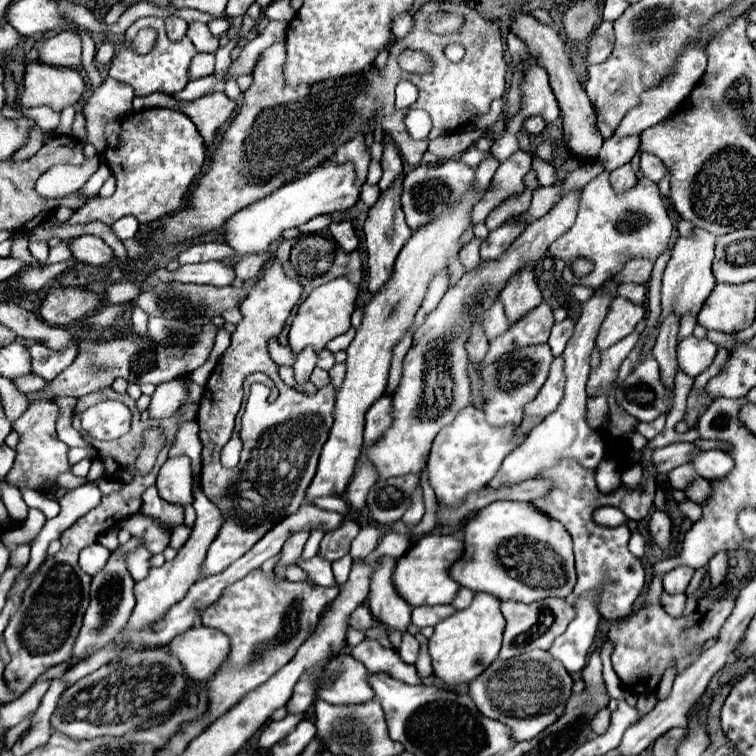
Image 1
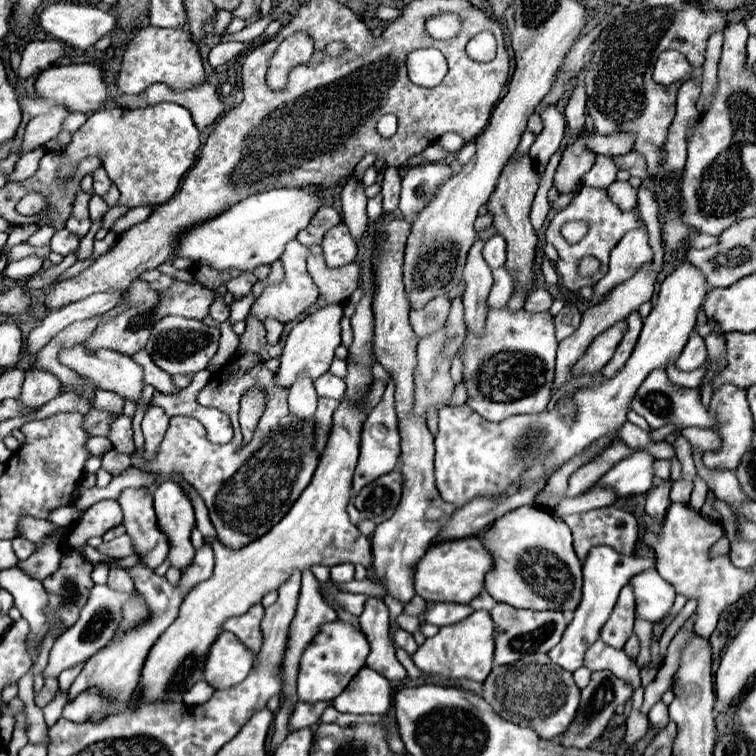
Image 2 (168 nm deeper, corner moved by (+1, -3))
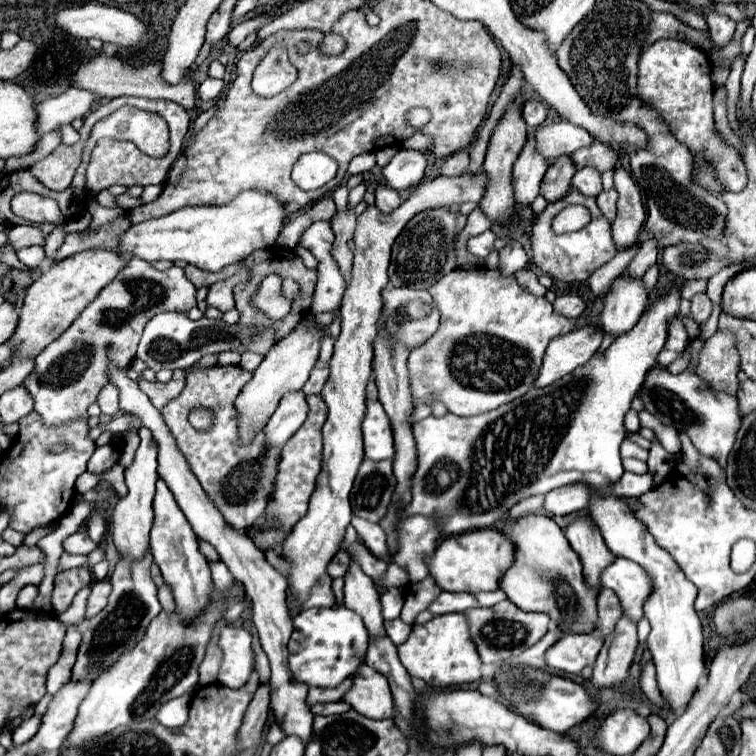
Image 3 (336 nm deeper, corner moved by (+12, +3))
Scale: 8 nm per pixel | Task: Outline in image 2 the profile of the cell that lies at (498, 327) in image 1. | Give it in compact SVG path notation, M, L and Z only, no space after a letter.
M505 266L495 268L493 278L495 278L495 282L493 282L491 294L487 298L487 304L491 308L501 308L507 304L507 300L511 298L513 290L515 290L515 278L513 278L513 272L509 272Z

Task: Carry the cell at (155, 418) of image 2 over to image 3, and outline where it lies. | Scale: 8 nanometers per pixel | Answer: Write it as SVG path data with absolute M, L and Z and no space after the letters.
M144 426L138 430L140 434L140 446L136 450L134 462L126 468L126 486L128 486L128 494L124 498L120 498L114 506L112 512L112 524L114 524L114 544L120 552L120 556L128 556L132 554L132 558L142 558L144 552L148 550L148 532L152 528L152 498L154 498L154 484L158 480L156 474L156 444L152 440L150 430L146 430Z

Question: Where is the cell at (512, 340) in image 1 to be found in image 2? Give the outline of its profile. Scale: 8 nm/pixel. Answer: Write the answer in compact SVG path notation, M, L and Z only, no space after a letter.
M537 286L525 300L525 310L527 312L545 312L551 308L551 294L547 292L547 288Z

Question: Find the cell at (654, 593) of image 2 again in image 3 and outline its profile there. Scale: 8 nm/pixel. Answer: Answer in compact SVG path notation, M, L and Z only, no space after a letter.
M616 558L602 572L602 586L614 590L622 602L622 610L630 622L638 622L644 616L644 602L652 594L652 578L636 562Z

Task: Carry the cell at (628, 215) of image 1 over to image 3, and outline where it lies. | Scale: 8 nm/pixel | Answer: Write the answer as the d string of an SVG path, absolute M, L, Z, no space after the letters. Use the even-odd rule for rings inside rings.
M572 190L564 198L548 204L546 210L536 218L536 224L532 226L532 258L534 258L536 266L544 274L550 274L552 278L562 280L562 282L584 282L596 268L604 266L612 258L606 254L614 254L614 250L616 248L614 248L614 242L610 236L610 222L604 218L604 214L600 214L600 208L596 206L596 198L584 198L584 194L580 194L578 190ZM570 204L586 206L592 214L592 220L588 226L584 226L578 232L556 236L550 228L550 222L560 210L564 210Z

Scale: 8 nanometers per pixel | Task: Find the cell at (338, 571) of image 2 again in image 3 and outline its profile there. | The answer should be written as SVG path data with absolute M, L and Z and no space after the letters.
M336 552L336 556L330 560L330 564L328 564L328 574L332 576L332 578L340 578L340 576L346 576L346 572L348 572L348 568L350 568L350 556L346 554L346 552Z

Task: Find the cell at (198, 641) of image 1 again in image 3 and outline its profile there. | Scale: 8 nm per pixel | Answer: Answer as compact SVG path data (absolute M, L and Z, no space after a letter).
M222 626L218 648L222 650L222 664L216 676L218 684L228 688L238 688L246 684L252 668L254 668L254 652L252 652L252 636L244 628Z

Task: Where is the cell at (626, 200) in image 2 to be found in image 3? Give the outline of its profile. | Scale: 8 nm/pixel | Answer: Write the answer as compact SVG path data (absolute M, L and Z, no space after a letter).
M614 188L602 190L602 194L598 196L598 206L610 222L614 222L614 218L616 218L616 200L618 200L618 194Z

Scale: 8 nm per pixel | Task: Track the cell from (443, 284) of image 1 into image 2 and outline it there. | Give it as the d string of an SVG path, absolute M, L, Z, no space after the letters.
M389 380L387 388L385 388L385 392L383 392L381 402L369 412L369 416L367 416L367 420L365 420L365 424L363 424L361 456L359 456L359 462L357 462L357 468L355 468L355 478L353 478L353 490L355 490L355 494L359 492L359 488L367 486L371 480L375 480L375 478L379 478L379 476L391 472L391 470L397 466L397 462L399 462L399 452L401 452L401 450L399 450L399 428L397 428L397 414L395 414L395 398L393 398L393 392L395 392L395 386L393 386L391 380Z

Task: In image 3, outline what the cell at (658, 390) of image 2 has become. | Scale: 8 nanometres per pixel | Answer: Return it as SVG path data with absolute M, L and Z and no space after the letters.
M656 366L646 374L646 380L638 390L638 398L644 402L644 410L662 420L662 424L686 432L702 454L712 458L716 456L720 466L726 464L726 456L730 454L732 444L736 440L736 432L740 428L736 396L712 390L694 372L672 374L666 368Z

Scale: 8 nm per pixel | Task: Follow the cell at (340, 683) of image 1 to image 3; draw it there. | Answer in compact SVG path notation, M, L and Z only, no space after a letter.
M362 664L352 674L352 690L344 694L342 702L348 702L362 716L368 716L374 720L392 718L394 700L388 688L388 680L366 664Z

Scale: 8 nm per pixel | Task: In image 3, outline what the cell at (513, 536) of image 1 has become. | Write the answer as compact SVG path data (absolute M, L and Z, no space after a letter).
M530 514L526 518L520 518L518 522L510 522L504 530L504 536L510 538L510 542L514 542L514 562L512 566L502 574L498 586L500 590L522 610L526 612L544 612L548 614L552 620L558 622L558 626L562 630L570 630L572 634L580 634L580 632L594 632L594 624L596 624L596 598L598 598L598 590L592 590L584 584L582 580L582 564L578 560L578 556L574 554L574 550L570 548L562 528L548 516L544 514Z

